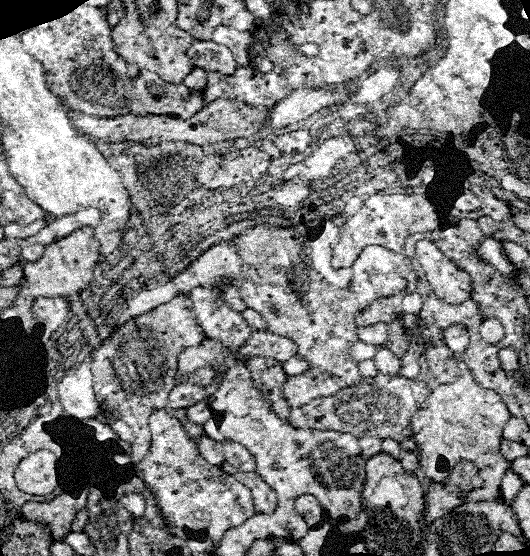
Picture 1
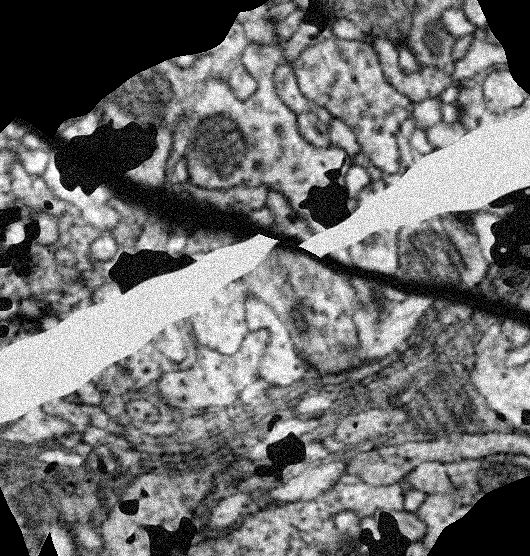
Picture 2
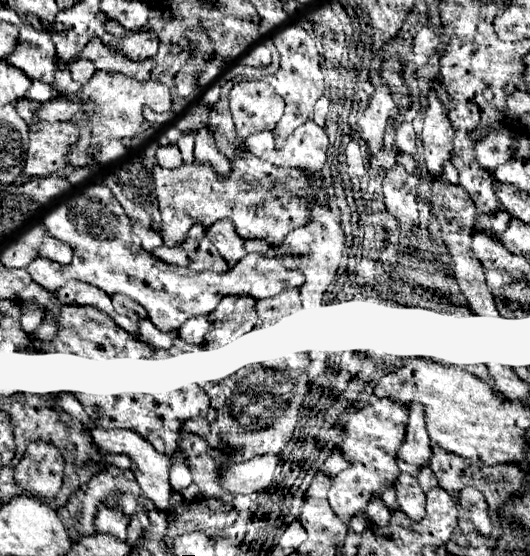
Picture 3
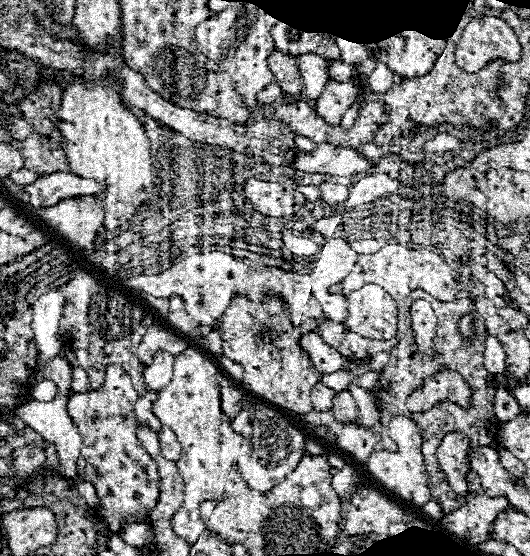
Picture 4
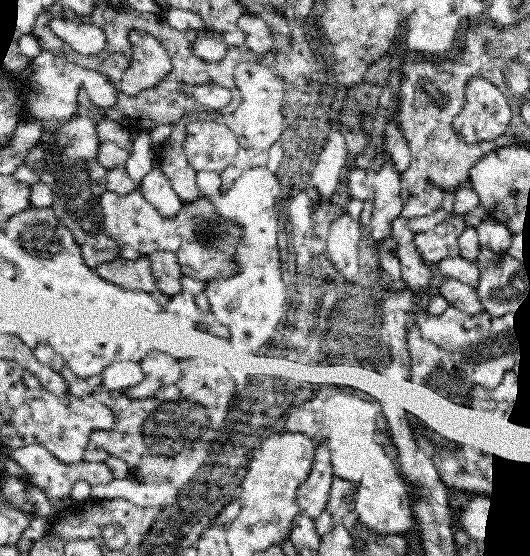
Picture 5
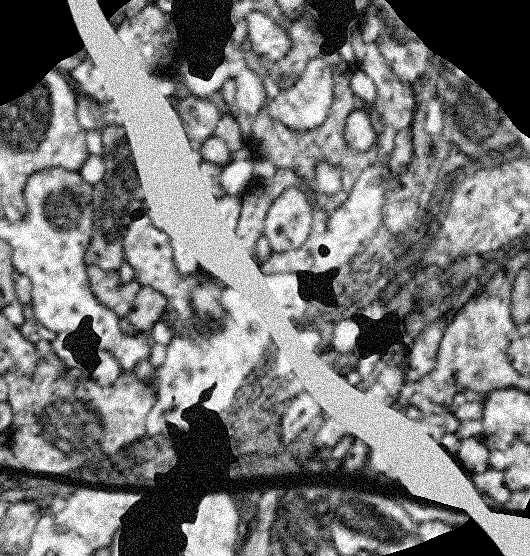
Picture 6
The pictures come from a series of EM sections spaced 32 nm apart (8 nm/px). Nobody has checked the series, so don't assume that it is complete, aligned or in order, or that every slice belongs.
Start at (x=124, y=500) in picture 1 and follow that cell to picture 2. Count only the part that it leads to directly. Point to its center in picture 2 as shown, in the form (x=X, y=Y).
(x=407, y=62)

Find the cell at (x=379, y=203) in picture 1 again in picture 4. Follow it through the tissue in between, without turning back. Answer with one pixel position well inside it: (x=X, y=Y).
(x=399, y=271)

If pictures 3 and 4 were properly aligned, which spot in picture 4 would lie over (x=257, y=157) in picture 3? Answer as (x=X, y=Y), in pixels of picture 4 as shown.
(x=322, y=309)

